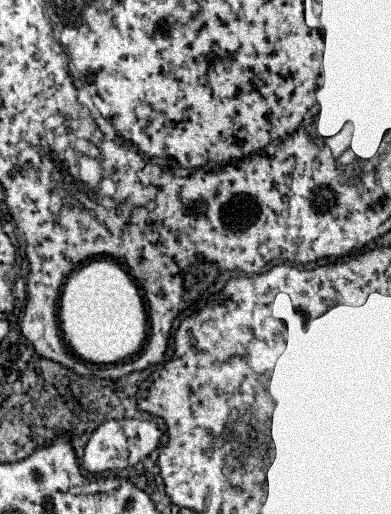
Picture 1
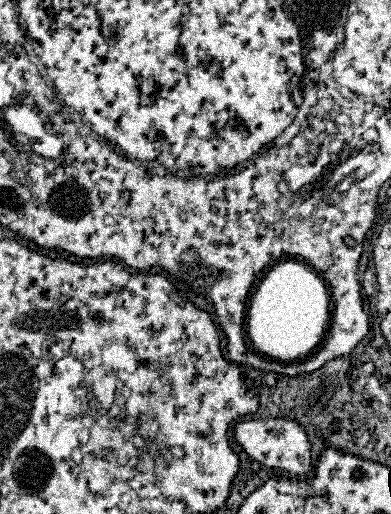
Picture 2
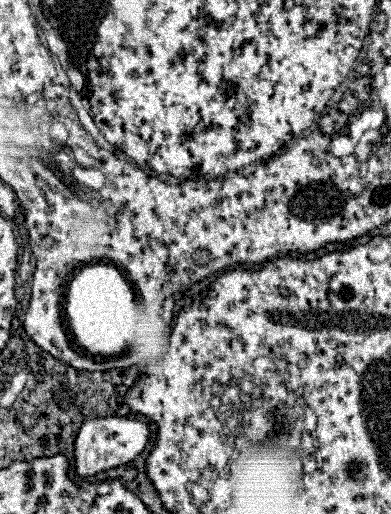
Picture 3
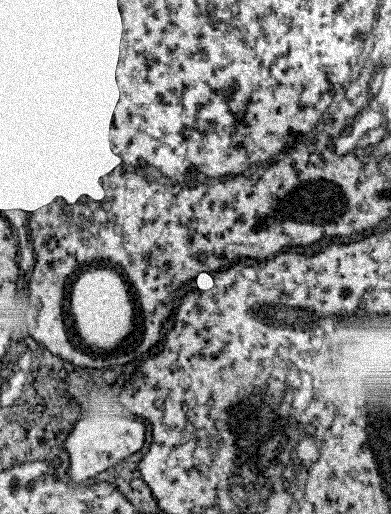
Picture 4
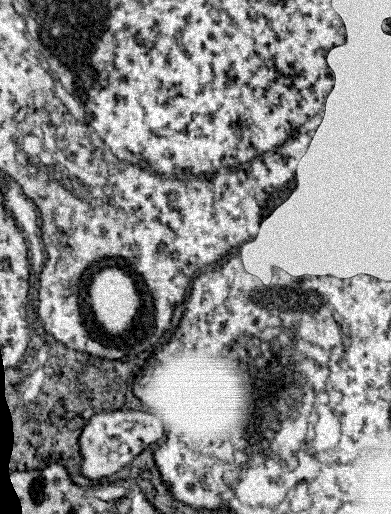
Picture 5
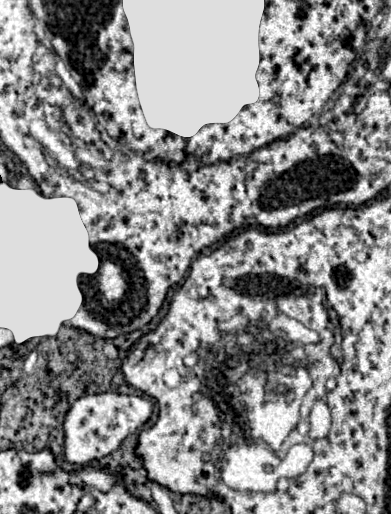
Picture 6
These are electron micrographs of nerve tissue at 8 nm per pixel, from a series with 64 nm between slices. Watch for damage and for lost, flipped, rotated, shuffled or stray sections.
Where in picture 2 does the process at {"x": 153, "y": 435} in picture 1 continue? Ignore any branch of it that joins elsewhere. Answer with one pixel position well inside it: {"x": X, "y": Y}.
{"x": 276, "y": 443}

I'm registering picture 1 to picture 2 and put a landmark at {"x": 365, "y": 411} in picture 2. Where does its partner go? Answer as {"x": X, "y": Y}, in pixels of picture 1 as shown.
{"x": 25, "y": 411}

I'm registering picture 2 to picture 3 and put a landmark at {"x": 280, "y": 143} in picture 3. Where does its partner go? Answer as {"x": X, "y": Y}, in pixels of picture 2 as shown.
{"x": 110, "y": 143}

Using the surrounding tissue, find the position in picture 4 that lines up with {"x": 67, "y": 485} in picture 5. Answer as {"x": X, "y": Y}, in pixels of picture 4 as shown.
{"x": 43, "y": 487}

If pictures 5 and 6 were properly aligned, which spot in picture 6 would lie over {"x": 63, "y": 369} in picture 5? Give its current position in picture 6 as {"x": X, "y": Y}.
{"x": 58, "y": 349}

